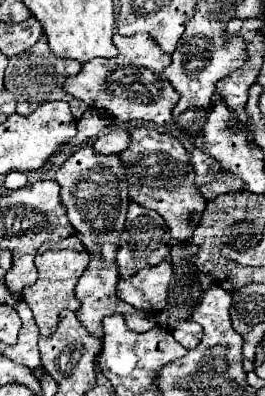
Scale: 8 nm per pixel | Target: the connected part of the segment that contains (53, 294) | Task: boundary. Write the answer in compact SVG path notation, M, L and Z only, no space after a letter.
M76 236L66 238L62 242L56 242L56 244L52 244L52 242L42 244L38 248L38 254L36 254L38 280L36 280L36 284L28 286L22 292L22 298L30 306L42 336L48 336L50 332L54 332L54 328L58 326L58 318L60 318L62 310L76 312L80 308L80 302L74 296L74 288L76 288L82 272L86 270L88 262L90 262L90 254L84 248L84 244L80 242L80 238L76 238Z

